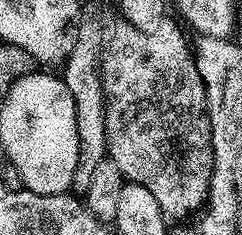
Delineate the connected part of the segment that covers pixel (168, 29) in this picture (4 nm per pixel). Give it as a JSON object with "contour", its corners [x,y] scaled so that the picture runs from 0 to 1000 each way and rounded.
{"contour":[[[665,89],[628,140],[579,140],[525,98],[492,98],[467,123],[459,111],[430,166],[430,217],[413,230],[442,681],[504,728],[517,774],[550,770],[603,796],[603,813],[653,847],[653,881],[669,881],[694,932],[777,923],[806,889],[847,885],[884,711],[851,396],[835,328],[818,319],[802,209],[744,145],[748,111],[707,106],[702,89]]]}

